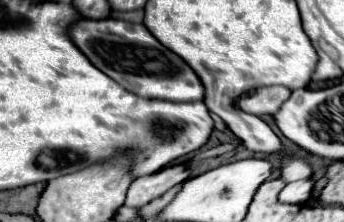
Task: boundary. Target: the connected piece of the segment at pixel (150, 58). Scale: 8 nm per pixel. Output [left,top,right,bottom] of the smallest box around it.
[71,19,205,101]

